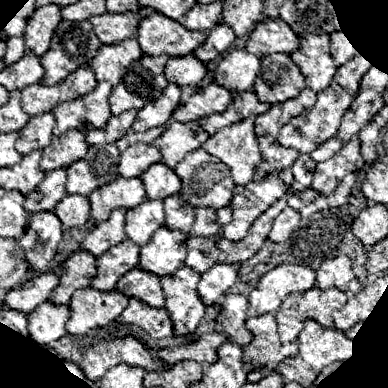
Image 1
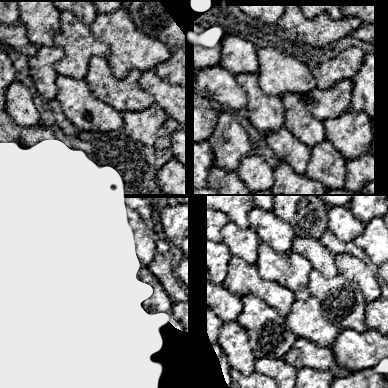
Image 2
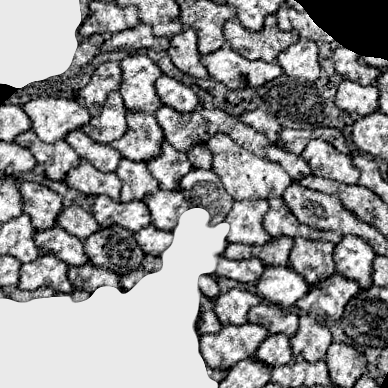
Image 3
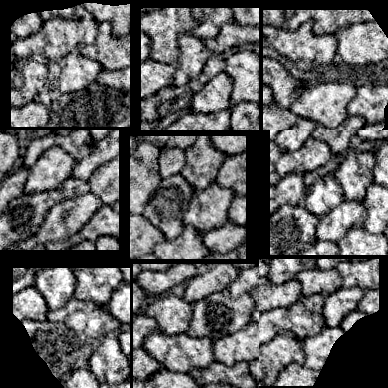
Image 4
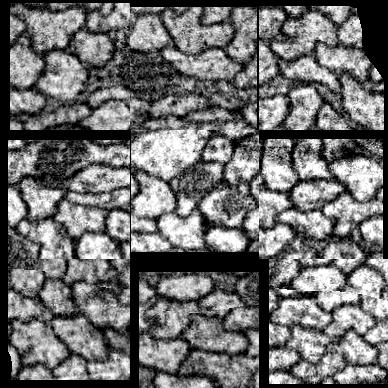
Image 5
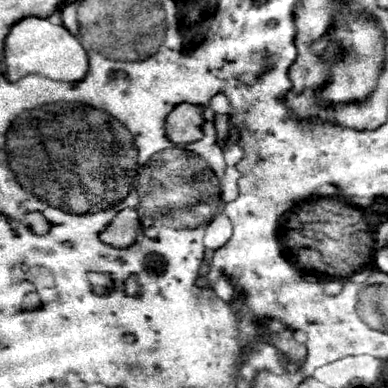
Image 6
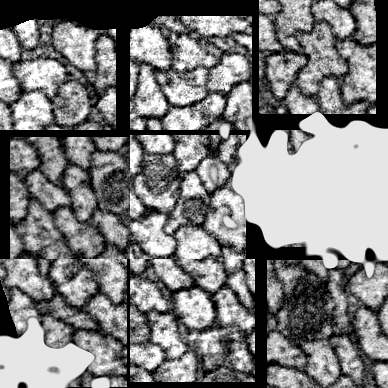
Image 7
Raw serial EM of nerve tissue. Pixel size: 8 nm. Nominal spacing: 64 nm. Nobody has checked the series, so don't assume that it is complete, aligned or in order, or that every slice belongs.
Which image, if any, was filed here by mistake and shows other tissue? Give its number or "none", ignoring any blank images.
6

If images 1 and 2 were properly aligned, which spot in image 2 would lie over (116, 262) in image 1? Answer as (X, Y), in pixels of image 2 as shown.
(302, 126)

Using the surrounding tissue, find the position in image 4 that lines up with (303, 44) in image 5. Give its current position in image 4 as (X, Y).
(218, 14)

